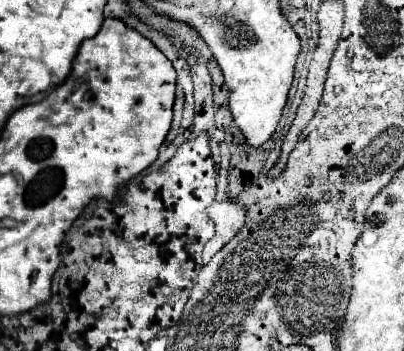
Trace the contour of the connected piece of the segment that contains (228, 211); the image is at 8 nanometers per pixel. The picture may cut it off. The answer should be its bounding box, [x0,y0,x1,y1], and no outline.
[203,202,245,264]

